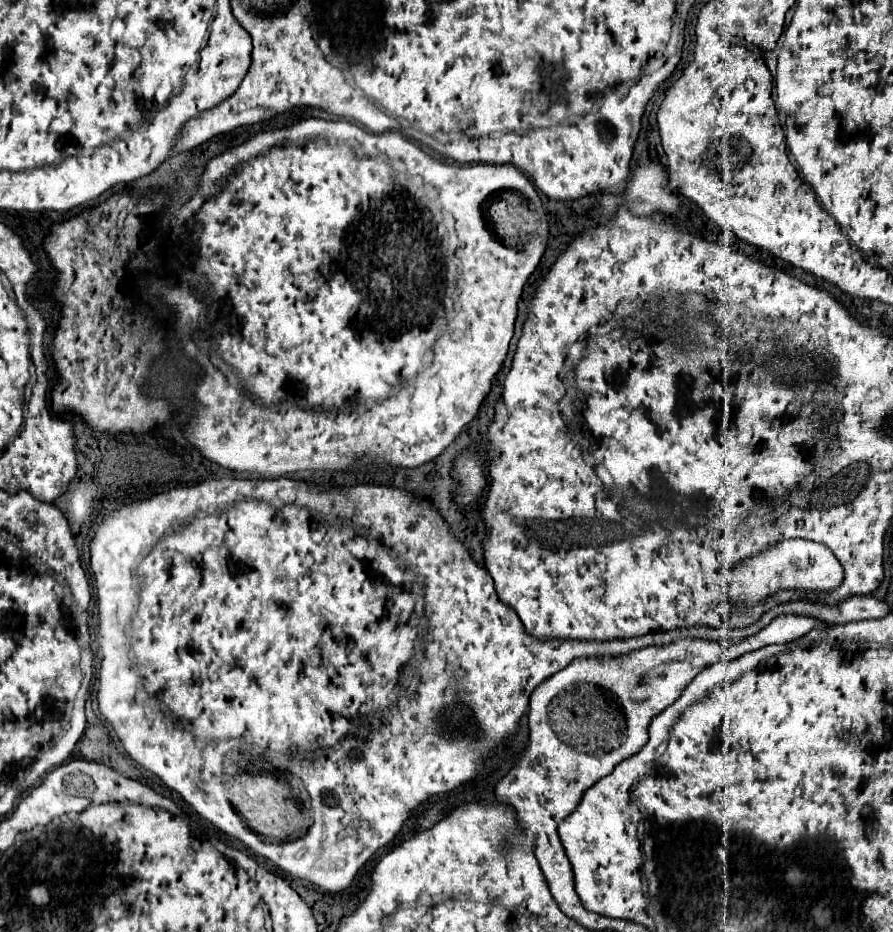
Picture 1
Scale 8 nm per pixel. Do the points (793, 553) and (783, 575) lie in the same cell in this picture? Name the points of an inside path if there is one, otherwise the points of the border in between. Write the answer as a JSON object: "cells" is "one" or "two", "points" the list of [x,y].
{"cells":"one","points":[[785,565],[787,572]]}

